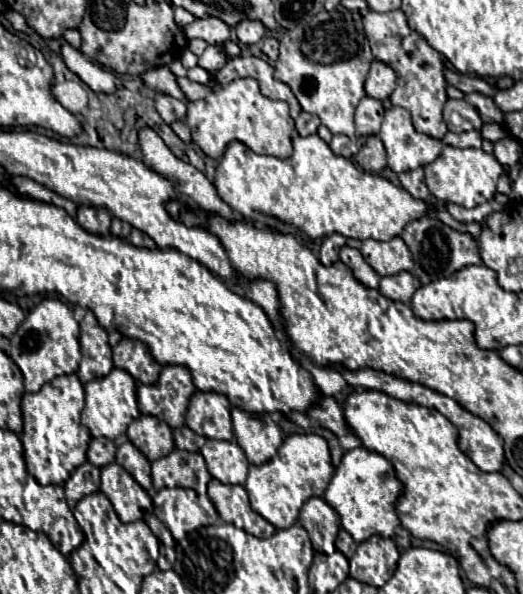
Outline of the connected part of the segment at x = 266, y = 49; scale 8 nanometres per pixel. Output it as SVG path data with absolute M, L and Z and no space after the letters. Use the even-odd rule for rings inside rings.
M267 37L263 41L263 53L269 57L269 61L275 61L279 55L279 41L275 37Z

